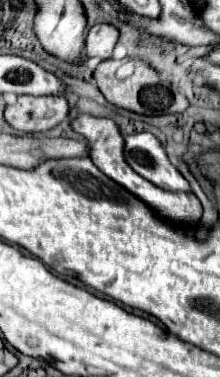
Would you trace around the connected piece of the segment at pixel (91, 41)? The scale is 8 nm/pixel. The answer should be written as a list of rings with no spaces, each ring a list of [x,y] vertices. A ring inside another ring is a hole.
[[[98,23],[86,35],[86,51],[90,57],[106,61],[112,57],[116,41],[118,41],[118,29],[110,23]]]

